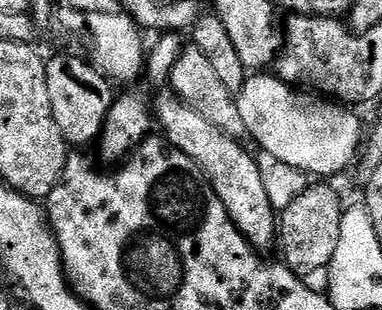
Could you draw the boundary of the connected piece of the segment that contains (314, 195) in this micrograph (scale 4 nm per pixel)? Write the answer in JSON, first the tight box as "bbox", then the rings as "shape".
{"bbox":[278,183,344,278],"shape":[[[311,183],[286,208],[278,218],[278,246],[282,248],[281,259],[296,275],[310,278],[310,275],[325,271],[332,263],[338,250],[341,236],[341,222],[344,219],[344,203],[339,194],[328,184]]]}

